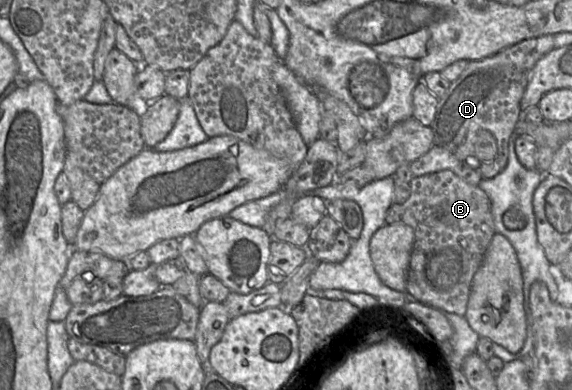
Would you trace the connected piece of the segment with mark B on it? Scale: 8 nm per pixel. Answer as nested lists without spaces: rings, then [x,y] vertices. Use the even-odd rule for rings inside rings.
[[[448,169],[415,176],[409,184],[411,188],[409,198],[402,204],[393,203],[385,216],[386,224],[405,223],[414,230],[406,291],[418,302],[443,312],[465,316],[473,277],[496,233],[491,200],[478,185],[468,184]]]

